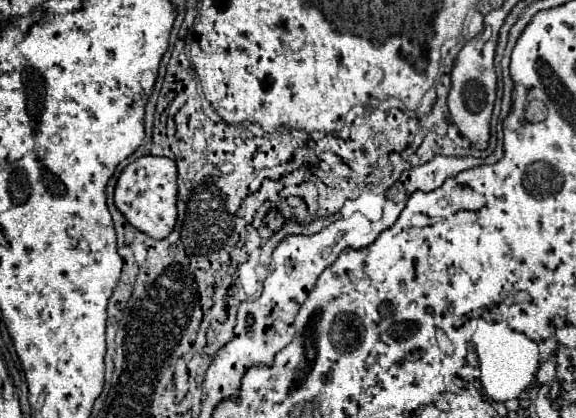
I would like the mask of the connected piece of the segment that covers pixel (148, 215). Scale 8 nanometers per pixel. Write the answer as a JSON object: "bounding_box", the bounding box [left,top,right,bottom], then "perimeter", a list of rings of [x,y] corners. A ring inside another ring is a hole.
{"bounding_box":[115,155,177,239],"perimeter":[[[145,155],[127,165],[115,189],[115,205],[125,219],[153,239],[163,239],[177,221],[177,167],[173,159]]]}

